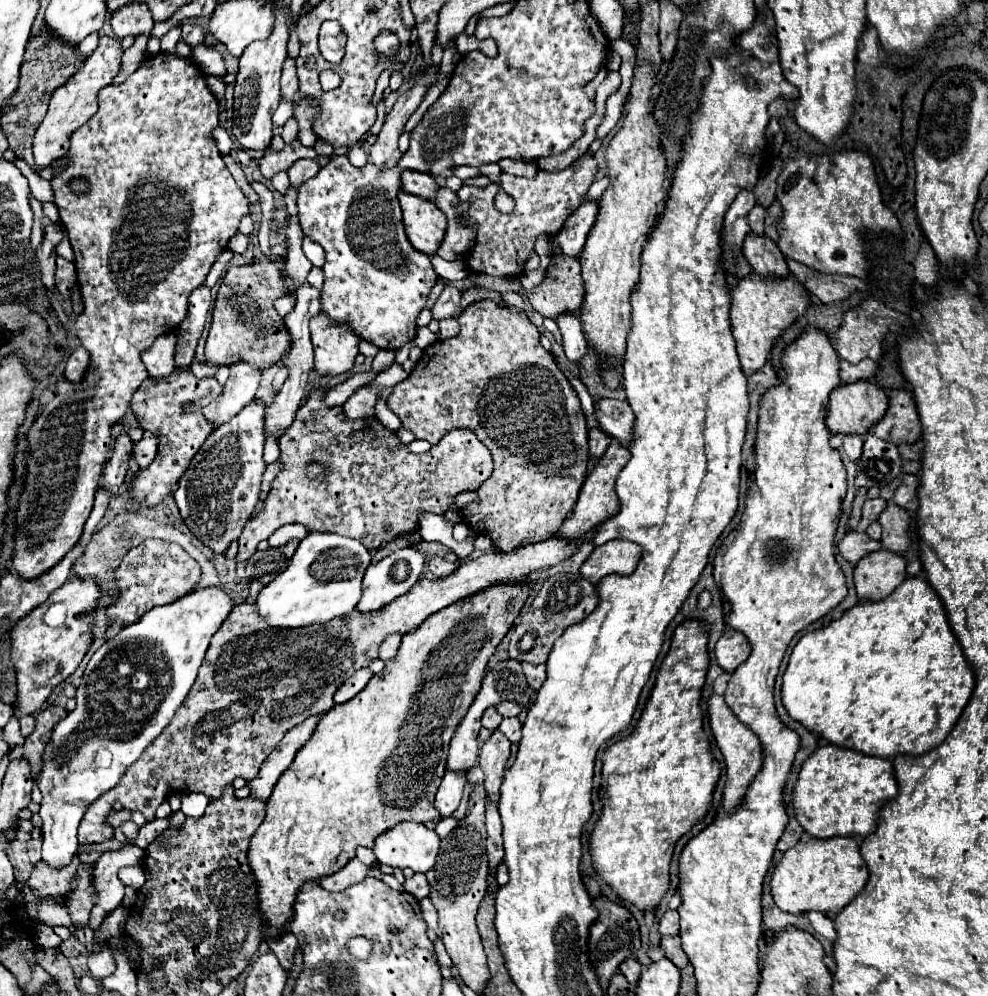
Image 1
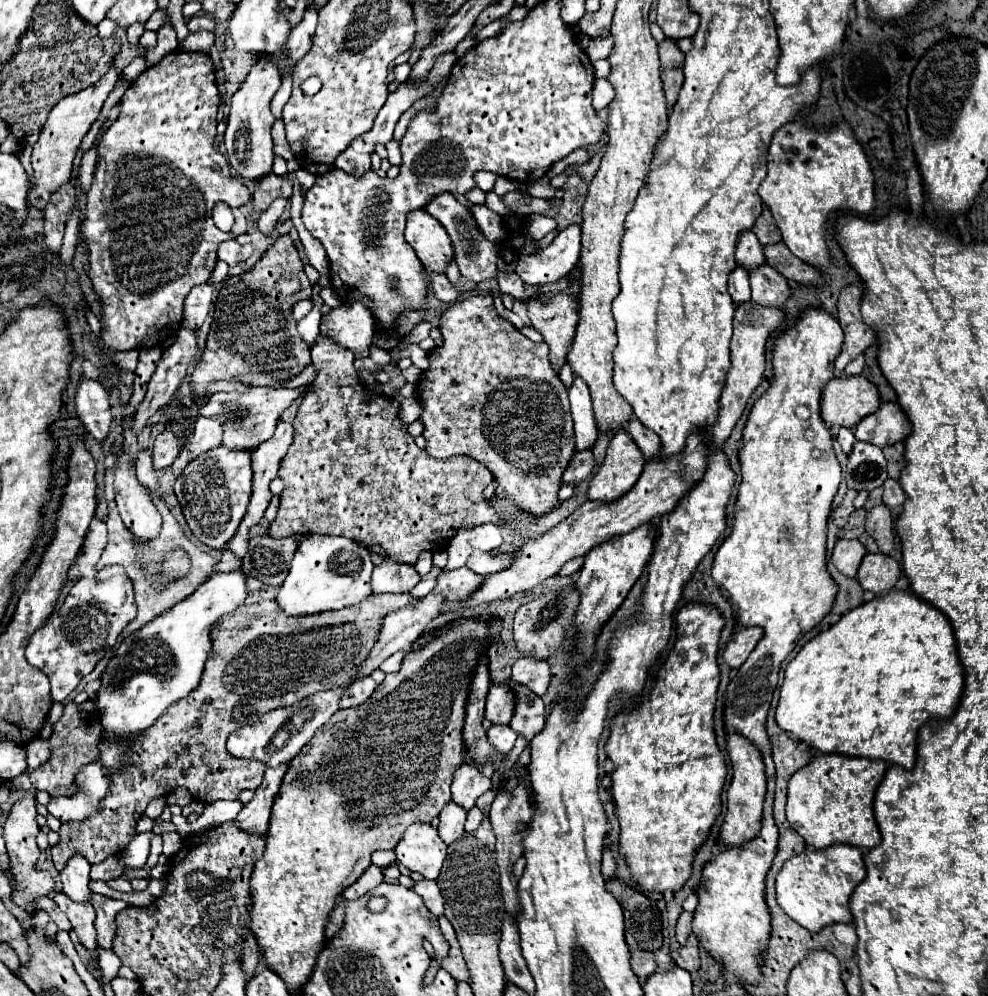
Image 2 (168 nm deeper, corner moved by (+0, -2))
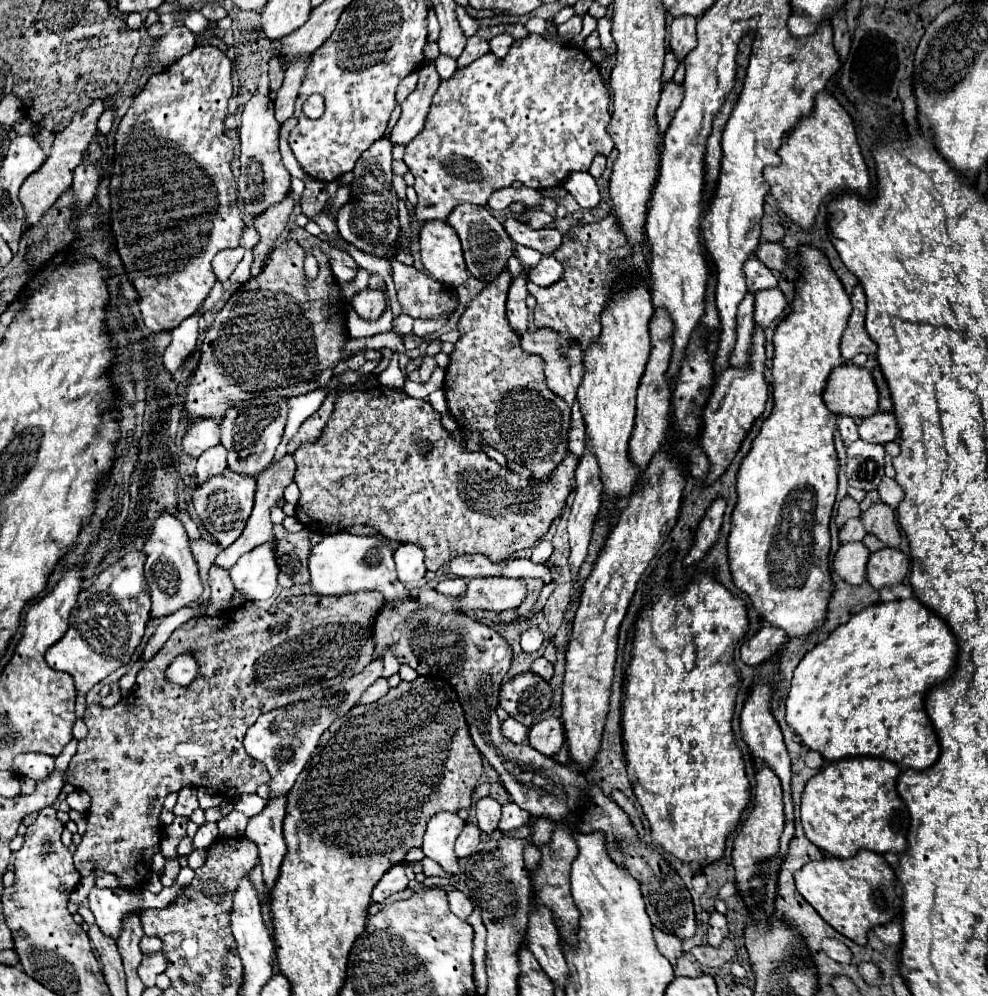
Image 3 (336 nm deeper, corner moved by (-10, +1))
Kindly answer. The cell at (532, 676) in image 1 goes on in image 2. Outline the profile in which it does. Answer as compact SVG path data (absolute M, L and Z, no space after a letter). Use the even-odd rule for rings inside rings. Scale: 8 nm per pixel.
M522 656L512 666L512 680L516 680L518 684L524 684L534 694L542 696L550 682L550 666L544 660L540 662L540 660Z

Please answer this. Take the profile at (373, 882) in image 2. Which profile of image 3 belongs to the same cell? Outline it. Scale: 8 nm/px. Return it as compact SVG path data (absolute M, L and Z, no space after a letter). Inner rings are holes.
M402 863L394 865L382 875L382 881L378 881L378 885L374 887L372 901L384 901L388 895L402 891L406 887L408 887L408 877L404 873L404 865Z

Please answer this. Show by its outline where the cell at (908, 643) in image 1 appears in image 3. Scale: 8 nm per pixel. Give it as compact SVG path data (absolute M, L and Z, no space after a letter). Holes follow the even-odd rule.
M916 597L888 601L888 603L882 603L882 601L874 603L874 605L866 607L866 609L862 609L860 613L852 615L848 623L840 625L838 629L834 629L826 641L818 643L812 651L808 651L802 657L802 661L794 669L790 693L786 697L786 721L802 737L802 743L808 749L818 751L828 761L838 761L838 759L856 757L856 755L870 755L870 757L890 759L894 763L900 763L900 765L904 765L908 769L916 769L916 771L928 769L938 759L938 753L940 753L938 749L940 747L938 747L934 729L930 727L930 719L928 719L928 715L924 711L924 699L926 699L926 695L928 695L930 689L934 689L936 685L944 683L950 675L954 675L954 671L956 671L956 659L958 659L958 643L956 643L956 637L954 637L952 629L946 627L946 621L942 617L938 617L934 611L930 611L926 605L922 605Z

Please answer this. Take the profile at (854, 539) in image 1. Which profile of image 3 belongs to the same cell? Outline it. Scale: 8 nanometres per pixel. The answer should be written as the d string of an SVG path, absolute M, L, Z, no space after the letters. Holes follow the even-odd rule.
M850 541L850 543L842 543L840 549L834 555L834 569L836 573L852 585L858 585L866 579L866 565L868 565L868 557L870 551L864 543L860 541Z

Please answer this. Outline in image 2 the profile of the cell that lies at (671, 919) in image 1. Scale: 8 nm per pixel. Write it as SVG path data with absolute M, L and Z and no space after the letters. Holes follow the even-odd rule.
M682 912L680 918L678 918L678 924L676 924L676 938L678 942L684 946L688 942L688 936L692 934L692 912Z

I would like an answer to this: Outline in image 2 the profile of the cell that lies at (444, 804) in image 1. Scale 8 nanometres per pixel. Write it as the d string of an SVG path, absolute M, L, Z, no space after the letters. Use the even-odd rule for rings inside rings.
M456 802L444 806L444 812L440 812L440 826L438 826L444 844L450 846L464 834L464 822L466 822L466 812Z

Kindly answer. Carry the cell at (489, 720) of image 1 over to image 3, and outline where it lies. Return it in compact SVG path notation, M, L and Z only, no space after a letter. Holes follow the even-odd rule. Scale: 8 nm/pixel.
M522 673L506 681L500 689L500 707L522 725L532 725L550 707L552 689L534 673Z

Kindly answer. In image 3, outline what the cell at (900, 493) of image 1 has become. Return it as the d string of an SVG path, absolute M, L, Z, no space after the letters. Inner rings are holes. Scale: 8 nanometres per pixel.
M884 477L882 483L878 485L878 493L880 493L880 501L884 501L886 505L890 505L894 509L900 505L900 501L904 497L902 487L894 479L888 479L888 477Z

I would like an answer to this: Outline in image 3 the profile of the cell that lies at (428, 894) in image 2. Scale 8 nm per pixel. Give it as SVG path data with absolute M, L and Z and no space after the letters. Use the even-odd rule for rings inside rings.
M446 891L446 897L448 897L448 905L450 905L450 911L460 917L460 919L466 919L472 911L474 911L474 905L472 901L462 893L462 891Z

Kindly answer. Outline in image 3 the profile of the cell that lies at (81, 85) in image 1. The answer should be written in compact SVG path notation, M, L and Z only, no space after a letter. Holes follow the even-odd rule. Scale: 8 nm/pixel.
M92 101L92 105L88 105L86 109L78 111L78 113L72 117L70 125L68 125L64 131L56 133L56 139L54 139L54 143L52 143L50 155L48 155L48 159L42 163L42 167L40 167L36 173L32 173L32 175L22 183L20 201L22 201L24 209L26 209L26 221L28 221L30 225L38 223L40 217L58 201L58 197L70 189L70 185L72 185L72 173L74 173L74 169L82 163L82 155L86 153L86 149L88 149L92 137L96 135L96 121L98 121L98 117L102 115L102 111L104 111L104 101Z

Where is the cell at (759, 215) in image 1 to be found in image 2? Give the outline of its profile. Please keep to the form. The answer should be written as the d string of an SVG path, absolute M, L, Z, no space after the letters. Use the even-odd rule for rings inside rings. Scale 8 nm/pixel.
M748 230L744 236L740 236L740 244L736 248L736 264L742 264L748 272L764 264L764 254L762 254L762 244L756 240L754 232Z

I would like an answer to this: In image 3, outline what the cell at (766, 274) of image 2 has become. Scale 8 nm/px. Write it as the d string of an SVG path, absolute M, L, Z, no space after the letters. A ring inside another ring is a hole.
M780 287L772 289L762 289L756 293L756 311L754 311L754 321L762 327L768 327L776 317L782 315L786 309L788 301L786 295Z

